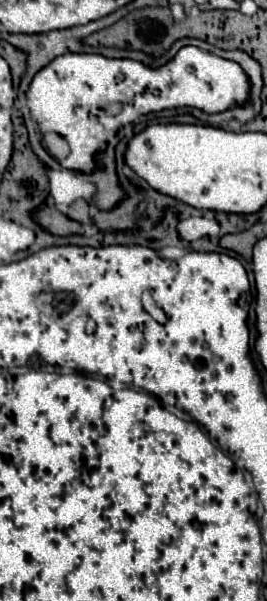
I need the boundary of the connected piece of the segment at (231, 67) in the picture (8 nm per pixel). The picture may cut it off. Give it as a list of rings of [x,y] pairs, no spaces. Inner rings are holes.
[[[183,47],[173,61],[169,61],[167,65],[159,67],[159,69],[149,69],[143,63],[131,61],[131,59],[107,59],[103,55],[91,55],[91,53],[67,53],[57,57],[55,61],[51,61],[47,67],[43,67],[31,81],[29,91],[27,91],[27,99],[29,99],[29,107],[31,113],[37,121],[39,133],[49,133],[55,131],[59,135],[63,135],[71,147],[71,153],[63,159],[63,167],[67,169],[77,169],[77,171],[93,171],[93,155],[99,149],[105,149],[109,137],[123,127],[125,123],[135,121],[137,117],[141,117],[143,113],[151,113],[151,111],[161,111],[161,109],[173,109],[173,107],[197,107],[203,109],[207,113],[217,113],[217,111],[225,111],[235,103],[245,103],[249,95],[249,79],[245,75],[245,71],[241,69],[241,65],[237,65],[235,61],[227,61],[221,59],[213,53],[201,51],[197,47]],[[111,105],[107,111],[109,113],[119,113],[119,115],[109,115],[105,111],[105,107]]]

